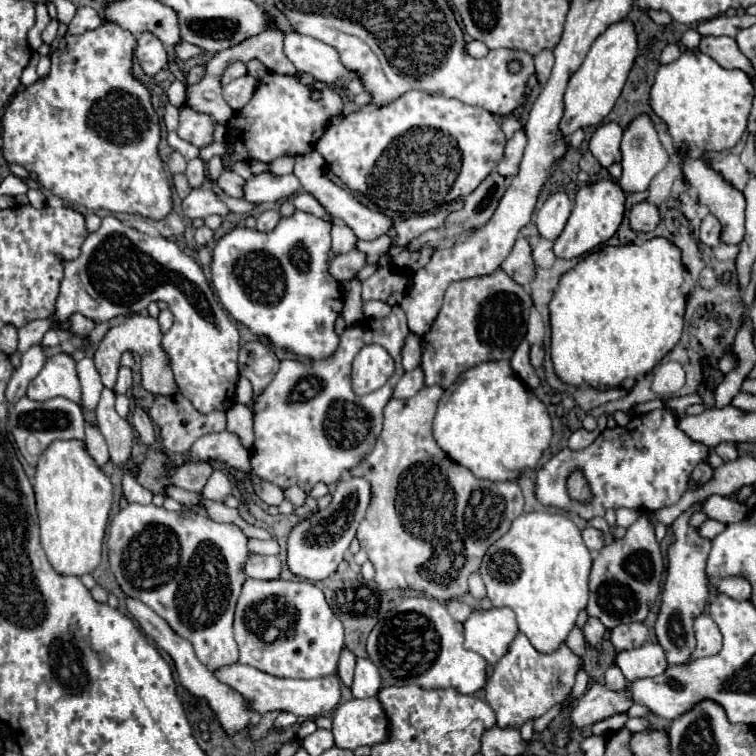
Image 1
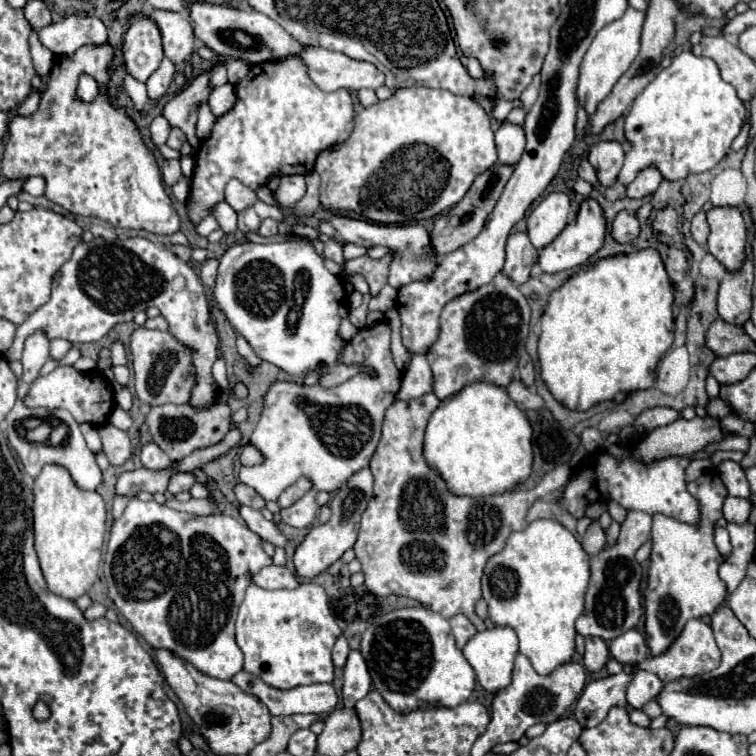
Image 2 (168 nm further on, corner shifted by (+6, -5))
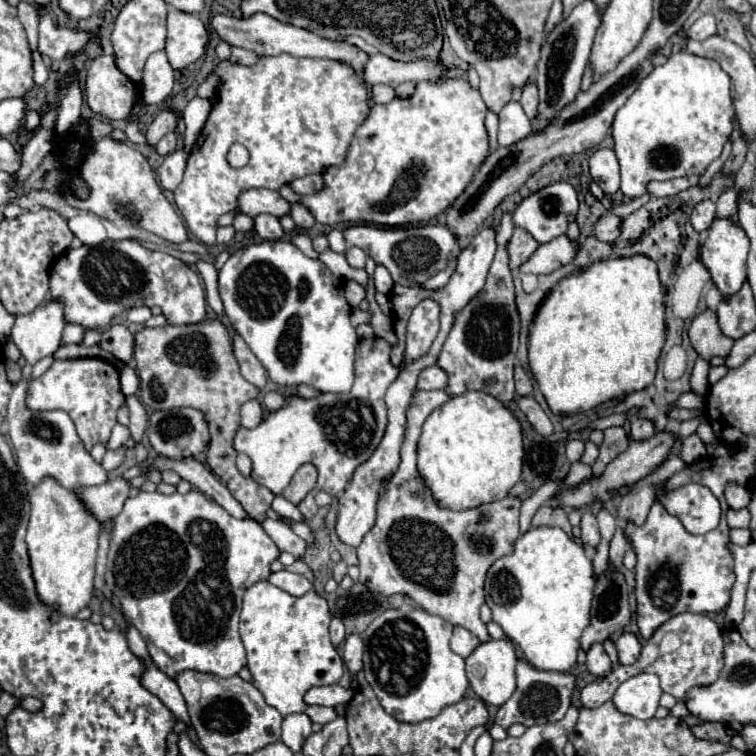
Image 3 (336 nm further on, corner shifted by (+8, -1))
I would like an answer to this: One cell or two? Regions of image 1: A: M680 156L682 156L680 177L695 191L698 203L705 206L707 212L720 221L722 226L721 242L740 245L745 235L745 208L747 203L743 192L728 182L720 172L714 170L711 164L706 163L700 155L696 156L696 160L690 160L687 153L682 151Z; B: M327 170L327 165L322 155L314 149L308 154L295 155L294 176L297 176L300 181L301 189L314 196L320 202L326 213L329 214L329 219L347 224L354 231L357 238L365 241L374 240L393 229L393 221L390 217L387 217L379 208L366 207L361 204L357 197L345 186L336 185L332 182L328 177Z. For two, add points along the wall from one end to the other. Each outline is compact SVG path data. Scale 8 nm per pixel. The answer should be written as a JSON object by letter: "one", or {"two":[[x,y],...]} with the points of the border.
{"A":"one","B":"one"}

